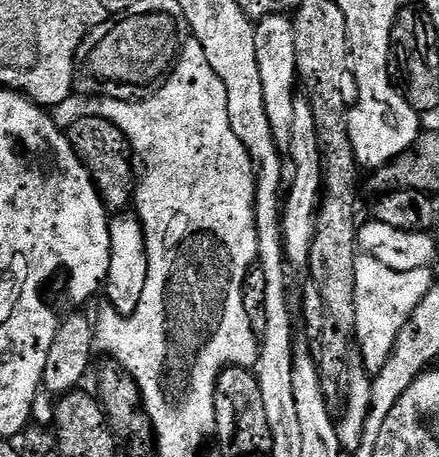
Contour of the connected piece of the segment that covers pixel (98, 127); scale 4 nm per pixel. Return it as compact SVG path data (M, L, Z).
M91 116L74 120L72 125L67 128L66 135L81 160L84 161L84 165L87 166L88 173L92 176L92 181L96 183L96 188L100 192L100 199L109 209L127 209L124 207L127 204L129 207L136 195L138 176L135 171L132 173L134 153L128 140L122 134L122 130L118 130L118 126L106 118Z

